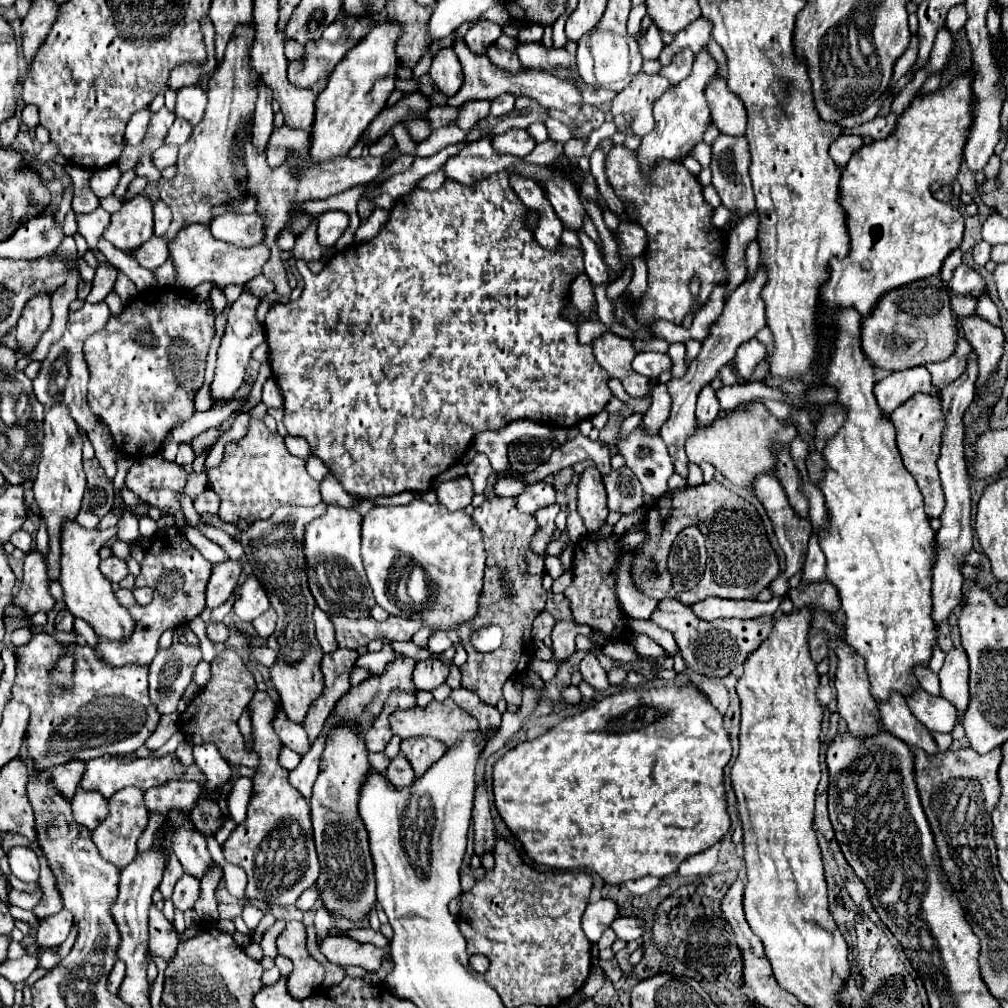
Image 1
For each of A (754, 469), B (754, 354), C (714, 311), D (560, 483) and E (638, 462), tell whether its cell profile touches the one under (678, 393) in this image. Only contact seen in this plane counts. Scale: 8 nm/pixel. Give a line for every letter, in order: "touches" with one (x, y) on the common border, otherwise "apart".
A: touches (685, 446)
B: touches (740, 345)
C: touches (714, 322)
D: apart
E: touches (668, 452)

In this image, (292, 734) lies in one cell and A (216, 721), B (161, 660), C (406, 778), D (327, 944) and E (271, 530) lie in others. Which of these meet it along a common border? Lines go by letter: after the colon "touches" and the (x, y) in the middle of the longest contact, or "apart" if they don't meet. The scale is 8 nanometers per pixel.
A: apart
B: apart
C: apart
D: apart
E: touches (287, 715)

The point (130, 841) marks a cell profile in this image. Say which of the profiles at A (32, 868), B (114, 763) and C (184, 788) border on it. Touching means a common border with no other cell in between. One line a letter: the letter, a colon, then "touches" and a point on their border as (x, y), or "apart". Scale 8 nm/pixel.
A: apart
B: touches (126, 787)
C: touches (145, 801)

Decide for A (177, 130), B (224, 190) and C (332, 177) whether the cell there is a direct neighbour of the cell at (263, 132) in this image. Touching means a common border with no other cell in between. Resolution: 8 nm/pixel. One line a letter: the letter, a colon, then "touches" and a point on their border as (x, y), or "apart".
A: apart
B: touches (255, 104)
C: touches (254, 144)

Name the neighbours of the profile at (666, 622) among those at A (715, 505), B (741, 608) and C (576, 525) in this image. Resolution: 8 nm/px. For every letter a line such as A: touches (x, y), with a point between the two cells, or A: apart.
A: touches (678, 600)
B: touches (726, 617)
C: apart

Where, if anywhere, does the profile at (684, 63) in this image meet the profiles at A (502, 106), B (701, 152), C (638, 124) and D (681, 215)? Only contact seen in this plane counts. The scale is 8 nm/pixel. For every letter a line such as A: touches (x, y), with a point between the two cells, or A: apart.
A: apart
B: apart
C: touches (665, 78)
D: apart

